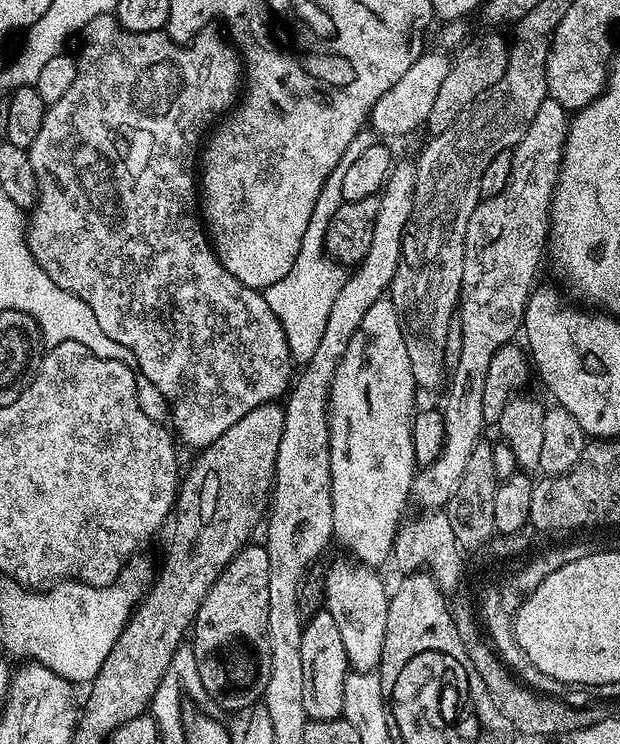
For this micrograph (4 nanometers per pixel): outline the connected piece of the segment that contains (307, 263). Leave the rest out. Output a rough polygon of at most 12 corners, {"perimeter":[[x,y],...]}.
{"perimeter":[[320,216],[282,282],[263,289],[292,359],[314,358],[346,279]]}

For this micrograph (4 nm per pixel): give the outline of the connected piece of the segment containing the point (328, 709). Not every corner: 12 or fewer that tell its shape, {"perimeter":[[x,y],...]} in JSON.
{"perimeter":[[334,614],[302,630],[302,706],[338,720],[350,671]]}

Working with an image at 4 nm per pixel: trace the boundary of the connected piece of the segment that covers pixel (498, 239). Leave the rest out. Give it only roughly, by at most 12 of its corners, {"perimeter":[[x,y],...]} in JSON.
{"perimeter":[[538,106],[510,182],[466,226],[462,355],[442,443],[412,479],[450,502],[486,428],[490,358],[517,339],[550,238],[570,113]]}

